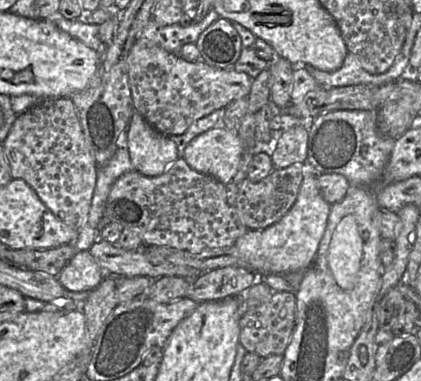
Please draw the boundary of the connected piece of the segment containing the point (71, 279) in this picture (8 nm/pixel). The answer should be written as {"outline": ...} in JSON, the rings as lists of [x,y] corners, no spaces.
{"outline":[[[83,250],[68,261],[57,277],[67,290],[83,292],[94,290],[106,275],[89,250]]]}

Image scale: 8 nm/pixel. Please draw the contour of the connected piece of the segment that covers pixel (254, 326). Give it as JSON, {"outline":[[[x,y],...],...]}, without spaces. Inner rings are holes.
{"outline":[[[275,292],[268,300],[257,306],[244,307],[239,319],[239,344],[247,352],[261,358],[273,354],[283,355],[295,327],[296,296],[294,292]]]}

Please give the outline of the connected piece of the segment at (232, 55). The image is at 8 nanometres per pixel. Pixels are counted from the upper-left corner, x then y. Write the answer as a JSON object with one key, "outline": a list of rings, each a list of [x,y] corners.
{"outline":[[[222,17],[203,31],[195,44],[202,61],[220,69],[233,68],[243,49],[232,22]]]}

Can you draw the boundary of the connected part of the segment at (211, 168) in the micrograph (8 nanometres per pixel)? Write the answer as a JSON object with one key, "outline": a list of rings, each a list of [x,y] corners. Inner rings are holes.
{"outline":[[[215,126],[191,140],[183,158],[192,169],[227,185],[238,171],[244,149],[237,133]]]}

